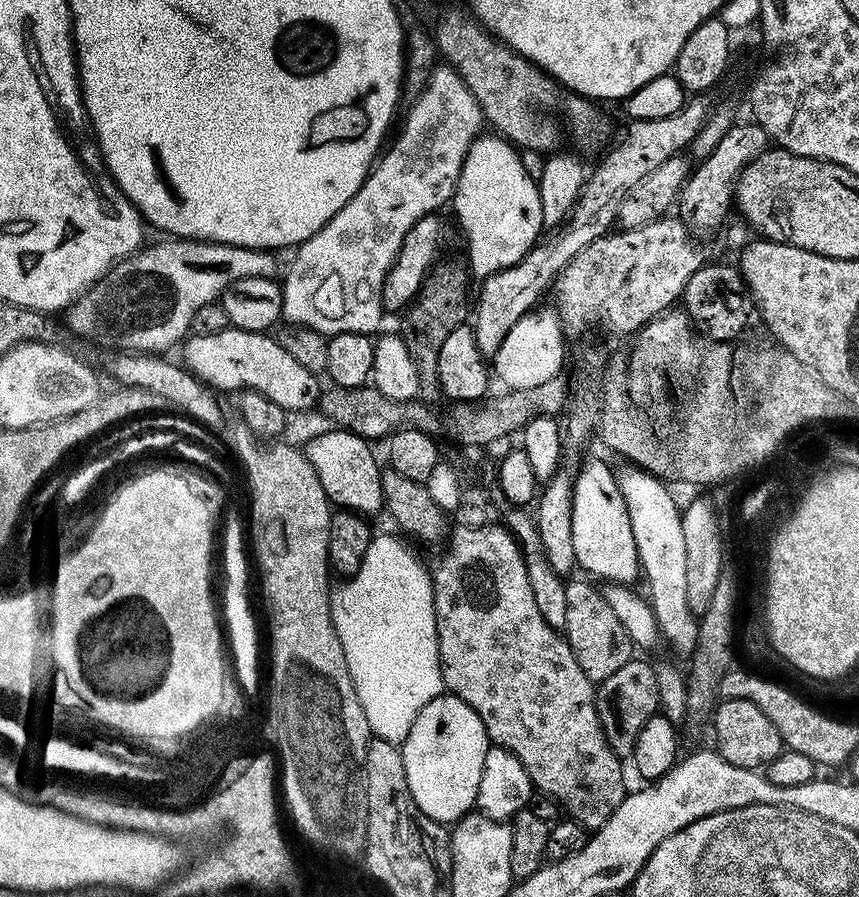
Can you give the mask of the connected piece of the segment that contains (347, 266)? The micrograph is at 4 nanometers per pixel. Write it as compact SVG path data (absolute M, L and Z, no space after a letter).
M451 66L436 67L428 85L411 103L412 109L404 120L404 129L393 142L392 149L383 153L384 161L382 156L369 171L364 185L356 191L354 198L350 198L350 202L346 202L346 206L338 210L334 218L330 218L323 228L319 228L309 240L302 241L295 249L296 257L282 279L283 319L289 325L312 328L328 338L337 336L339 332L375 333L380 316L385 315L382 302L384 279L400 253L406 234L422 217L435 213L440 210L436 208L451 201L466 154L476 137L481 135L483 128L480 127L485 127L484 112L459 71Z

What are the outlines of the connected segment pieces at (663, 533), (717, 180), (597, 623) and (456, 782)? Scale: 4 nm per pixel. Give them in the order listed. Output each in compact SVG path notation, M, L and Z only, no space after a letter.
M625 466L619 469L616 481L622 490L622 498L626 502L626 510L630 514L630 526L634 530L634 542L638 550L642 576L648 579L648 594L650 605L656 615L660 635L665 641L672 643L680 652L691 653L699 638L699 623L691 608L688 607L686 598L686 539L684 521L681 509L677 508L675 500L658 476L635 466Z
M754 122L747 123L737 123L729 128L728 133L718 142L718 146L691 171L680 189L676 203L678 209L680 208L678 214L687 224L689 231L695 235L712 234L720 226L722 228L725 225L726 216L729 210L732 210L736 180L740 177L740 171L770 147L766 130L762 130L762 126Z
M573 579L566 587L566 626L562 630L578 666L593 682L610 678L614 670L633 659L634 645L614 611L603 600L599 587L591 588L589 581Z
M451 694L435 696L414 718L402 751L406 782L416 805L431 820L448 826L473 811L482 777L483 760L490 747L482 718L466 702Z

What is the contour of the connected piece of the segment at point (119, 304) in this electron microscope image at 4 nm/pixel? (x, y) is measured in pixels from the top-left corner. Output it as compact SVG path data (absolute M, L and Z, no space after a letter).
M160 238L157 244L150 244L119 260L103 280L68 305L63 316L70 331L96 344L105 344L108 350L164 354L167 348L174 347L176 343L177 347L189 335L198 310L207 304L217 303L234 282L242 278L273 278L277 275L276 260L272 257L275 255L268 250L183 238Z

